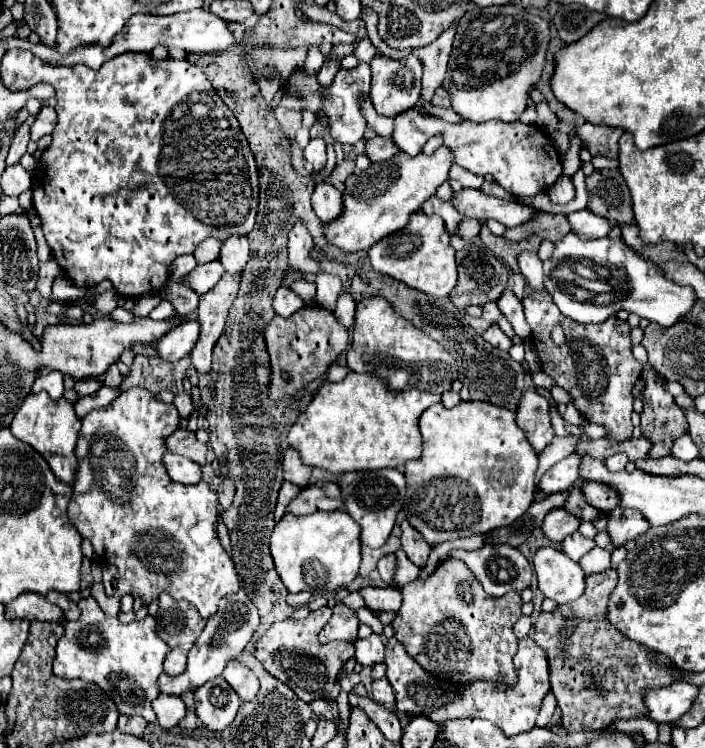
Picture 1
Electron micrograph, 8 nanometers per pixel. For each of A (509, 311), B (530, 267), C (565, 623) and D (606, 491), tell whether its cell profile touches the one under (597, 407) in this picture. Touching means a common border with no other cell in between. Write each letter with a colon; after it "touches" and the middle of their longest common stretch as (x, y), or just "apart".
A: touches (526, 320)
B: touches (533, 288)
C: apart
D: apart

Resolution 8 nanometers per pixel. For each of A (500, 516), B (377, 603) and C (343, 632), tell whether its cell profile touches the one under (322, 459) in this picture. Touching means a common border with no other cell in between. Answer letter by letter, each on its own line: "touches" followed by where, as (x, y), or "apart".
A: touches (420, 434)
B: apart
C: apart

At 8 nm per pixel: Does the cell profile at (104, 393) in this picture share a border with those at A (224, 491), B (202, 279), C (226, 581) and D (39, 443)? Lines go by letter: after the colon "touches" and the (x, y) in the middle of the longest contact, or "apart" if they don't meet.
A: apart
B: apart
C: touches (102, 406)
D: touches (74, 413)

